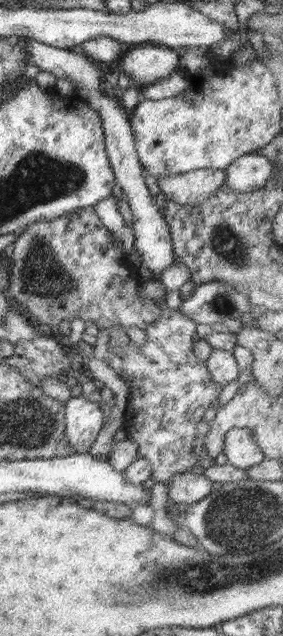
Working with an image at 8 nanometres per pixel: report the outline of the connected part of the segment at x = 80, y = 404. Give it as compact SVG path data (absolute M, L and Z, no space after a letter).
M83 395L71 397L65 403L65 439L76 449L76 453L88 453L103 430L104 410L97 402L85 399Z

